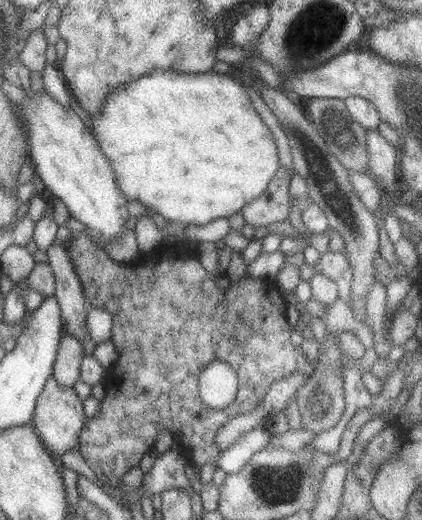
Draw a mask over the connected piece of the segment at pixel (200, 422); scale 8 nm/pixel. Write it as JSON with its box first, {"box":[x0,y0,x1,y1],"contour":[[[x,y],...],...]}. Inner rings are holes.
{"box":[60,233,312,487],"contour":[[[78,233],[77,235],[70,235],[68,242],[65,244],[60,243],[63,247],[63,251],[66,253],[66,256],[71,262],[74,274],[80,282],[82,289],[83,297],[85,301],[95,309],[105,310],[108,314],[112,315],[113,327],[112,332],[109,337],[109,341],[114,345],[117,351],[117,357],[114,360],[114,363],[108,368],[105,368],[105,375],[101,381],[102,387],[104,388],[104,395],[100,401],[96,404],[94,415],[90,418],[85,418],[84,425],[82,425],[81,432],[79,433],[77,451],[82,456],[82,459],[88,464],[88,467],[94,472],[94,475],[101,481],[107,483],[112,487],[118,486],[121,482],[121,476],[123,473],[138,465],[142,454],[147,450],[151,450],[153,443],[156,440],[156,429],[162,427],[166,428],[170,435],[178,435],[180,440],[180,447],[186,457],[189,459],[189,463],[194,464],[196,470],[199,470],[202,465],[208,462],[214,462],[220,454],[220,449],[218,445],[214,443],[214,434],[218,432],[218,428],[226,420],[238,415],[238,414],[248,414],[250,410],[254,409],[254,406],[258,404],[260,398],[264,396],[268,386],[270,386],[274,381],[289,375],[290,373],[302,373],[303,375],[312,375],[312,365],[309,360],[306,359],[304,353],[300,350],[299,346],[292,345],[290,342],[290,331],[291,329],[286,322],[285,310],[287,309],[287,304],[282,303],[284,300],[282,297],[278,297],[278,293],[274,293],[274,285],[262,285],[261,280],[255,280],[248,275],[244,275],[238,281],[231,282],[231,287],[227,291],[219,291],[215,288],[215,281],[224,275],[212,275],[208,274],[201,266],[198,261],[194,259],[162,259],[162,261],[142,261],[138,267],[136,267],[136,272],[131,271],[128,267],[124,266],[121,263],[114,262],[106,253],[103,252],[103,249],[98,245],[88,234]],[[226,292],[232,294],[232,297],[237,300],[237,303],[240,303],[239,307],[236,304],[226,304],[224,295]],[[236,323],[244,323],[250,327],[250,334],[246,338],[244,344],[238,344],[238,342],[232,342],[230,339],[231,330],[236,327]],[[218,359],[218,361],[226,363],[233,371],[237,374],[237,390],[236,396],[232,403],[220,410],[212,410],[206,408],[200,398],[198,398],[198,388],[197,388],[197,378],[202,372],[202,369],[208,364]]]}

